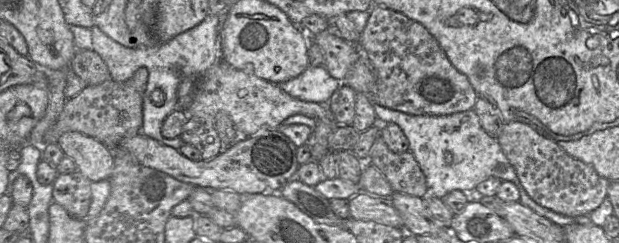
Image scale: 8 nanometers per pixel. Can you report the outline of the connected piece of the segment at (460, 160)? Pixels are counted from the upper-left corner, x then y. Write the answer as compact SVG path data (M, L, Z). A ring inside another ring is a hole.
M373 103L377 123L395 123L409 142L409 151L414 155L425 175L428 194L443 198L453 190L474 193L476 186L489 177L510 181L520 187L514 167L504 154L497 139L481 126L479 117L471 109L450 115L410 115Z

